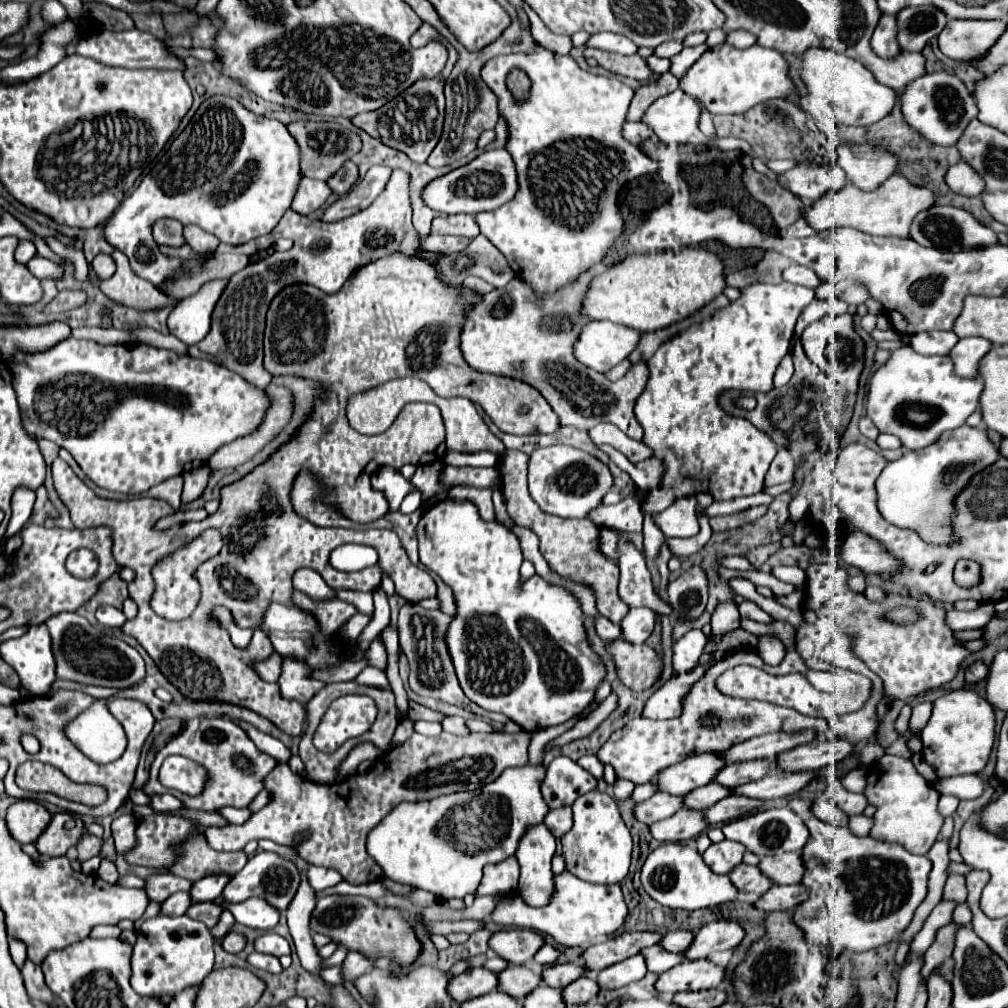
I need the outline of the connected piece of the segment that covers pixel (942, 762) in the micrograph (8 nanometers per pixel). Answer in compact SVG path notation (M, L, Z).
M954 689L934 701L932 717L922 729L924 743L922 757L932 765L938 777L952 777L964 773L978 773L984 769L994 743L994 709L992 705L974 695L974 689Z

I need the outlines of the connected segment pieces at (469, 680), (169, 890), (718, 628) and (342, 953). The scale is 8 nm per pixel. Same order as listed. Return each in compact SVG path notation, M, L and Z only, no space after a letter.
M438 501L422 515L416 535L420 561L454 591L456 615L446 629L446 647L466 697L486 711L508 715L526 731L560 725L580 713L592 701L604 677L604 667L588 647L578 601L568 591L546 583L538 575L520 585L520 565L524 558L518 537L496 521L482 521L472 501Z
M166 871L144 877L144 883L146 883L144 885L144 891L146 891L148 899L150 901L156 901L156 903L162 903L170 895L174 895L178 891L188 891L192 887L192 881L182 879L182 877L176 877L176 875L166 873Z
M730 601L718 603L712 613L712 635L720 635L720 633L728 633L732 629L738 629L740 627L738 619L740 619L740 613L734 603L730 603Z
M342 946L339 947L332 956L329 958L325 959L322 963L322 967L324 969L330 968L339 964L342 964L344 959L346 958L346 955L348 954L348 949L346 947Z

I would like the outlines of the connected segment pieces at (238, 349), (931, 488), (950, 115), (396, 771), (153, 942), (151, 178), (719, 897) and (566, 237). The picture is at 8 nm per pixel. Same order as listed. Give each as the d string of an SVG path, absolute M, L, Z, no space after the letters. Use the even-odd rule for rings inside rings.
M394 171L384 187L384 191L374 199L374 203L370 207L366 207L364 211L358 211L352 217L346 217L338 223L320 223L316 221L312 225L312 229L308 229L302 237L294 237L294 245L290 251L284 253L274 253L266 259L260 259L256 263L248 263L242 271L238 271L228 287L226 293L222 293L214 315L212 315L212 329L210 333L196 345L202 353L212 355L212 361L238 373L240 377L244 377L250 385L258 387L258 389L266 389L270 383L270 373L264 371L262 367L262 333L264 333L264 317L266 311L272 303L272 299L284 289L290 287L294 283L306 283L312 287L318 287L324 293L338 293L342 289L342 285L346 283L346 279L360 267L384 257L386 253L406 253L406 255L416 255L414 251L422 249L420 245L420 235L414 231L412 225L412 209L410 209L410 199L408 199L408 175L404 171Z
M964 425L954 431L946 431L936 443L910 451L884 467L876 481L878 511L896 527L916 529L922 539L930 543L950 543L954 539L952 533L940 531L940 525L950 525L954 495L958 495L962 485L966 485L972 475L996 459L998 451L994 443L988 441L984 429L972 429Z
M944 71L926 73L916 79L916 83L908 85L900 95L900 107L904 121L914 131L918 131L926 141L942 147L954 147L964 135L968 123L978 115L978 107L970 89L956 75L948 75Z
M442 731L438 737L424 737L420 733L414 733L404 745L394 747L386 753L382 753L374 765L366 773L350 775L338 783L332 785L316 785L310 783L310 779L292 773L288 765L276 765L266 777L264 777L264 789L268 791L268 805L264 805L258 813L254 813L244 825L224 825L224 827L206 827L204 835L212 849L216 851L240 851L244 845L252 839L270 839L280 845L294 845L296 835L310 833L308 841L300 841L296 845L302 859L314 865L332 867L336 869L346 883L350 885L364 885L382 879L382 867L366 853L366 837L368 833L402 801L430 801L440 795L450 795L458 791L478 789L494 779L506 769L506 767L522 767L528 763L528 743L530 733L518 731L518 733L470 733L470 735L452 735Z
M186 915L144 919L130 957L132 989L144 997L172 997L188 987L200 985L214 967L212 943L214 939L208 927Z
M228 95L206 97L206 101L198 107L196 115L188 123L188 127L172 141L168 151L140 181L136 191L120 203L120 207L112 213L110 219L104 221L104 239L130 259L134 273L138 273L142 279L148 279L154 287L158 287L184 263L180 259L168 259L158 251L158 245L152 237L152 225L158 219L168 217L184 225L190 223L198 225L204 231L216 235L220 241L232 245L240 245L250 239L268 235L280 221L282 213L290 209L296 185L300 181L298 161L300 161L298 145L294 143L292 135L280 121L256 117L252 111L238 105L238 101Z
M662 843L658 849L654 849L642 867L640 879L646 893L654 901L672 909L694 911L694 909L714 907L726 901L734 901L738 893L726 875L716 875L702 861L702 855L694 847L682 843Z
M538 43L533 53L499 55L490 59L488 67L482 67L482 79L498 97L498 113L508 125L506 151L516 163L518 191L510 203L488 213L478 213L476 223L480 233L502 251L512 271L530 283L534 291L556 291L574 281L590 265L602 261L614 239L622 233L624 223L616 207L616 195L622 185L632 177L658 169L652 159L620 135L634 91L620 79L588 73L580 69L570 55L554 55ZM514 67L526 71L532 79L532 95L526 103L514 103L506 89L506 75Z

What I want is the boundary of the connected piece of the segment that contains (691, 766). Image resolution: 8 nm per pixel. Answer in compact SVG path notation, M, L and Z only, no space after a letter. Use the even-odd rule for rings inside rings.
M700 753L676 763L674 767L662 769L650 783L654 783L662 793L684 795L686 791L710 783L724 765L726 761L716 753Z

